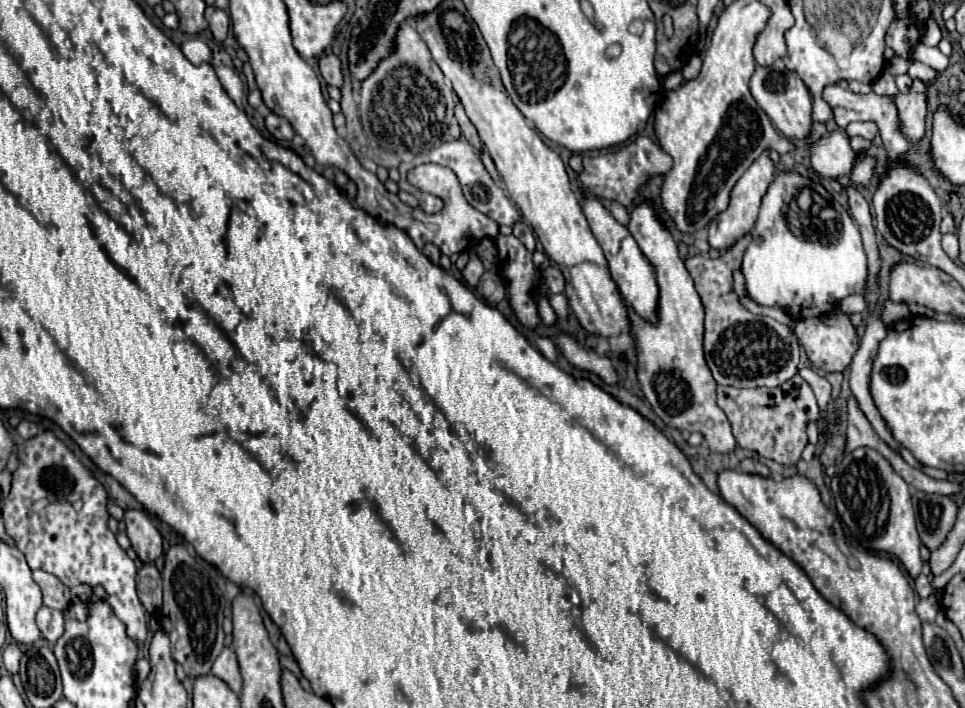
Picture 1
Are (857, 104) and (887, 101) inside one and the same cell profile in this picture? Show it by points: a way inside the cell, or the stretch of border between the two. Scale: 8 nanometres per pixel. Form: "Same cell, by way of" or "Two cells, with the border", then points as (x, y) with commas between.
Same cell, by way of (872, 103)

